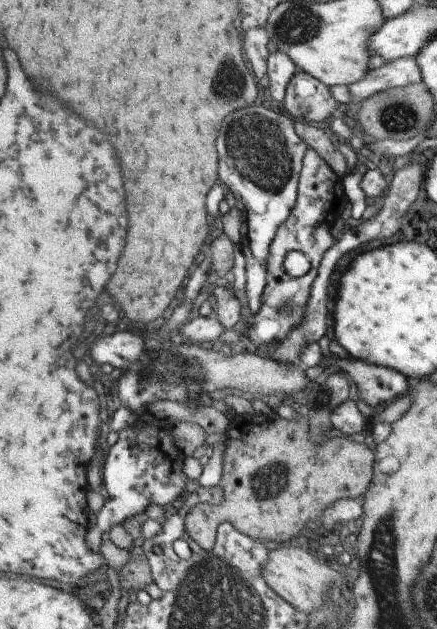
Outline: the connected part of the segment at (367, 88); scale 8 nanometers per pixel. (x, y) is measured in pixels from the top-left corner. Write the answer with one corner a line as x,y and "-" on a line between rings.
414,56
396,58
386,64
368,71
357,82
347,86
352,103
361,102
379,91
394,87
418,83
421,71

